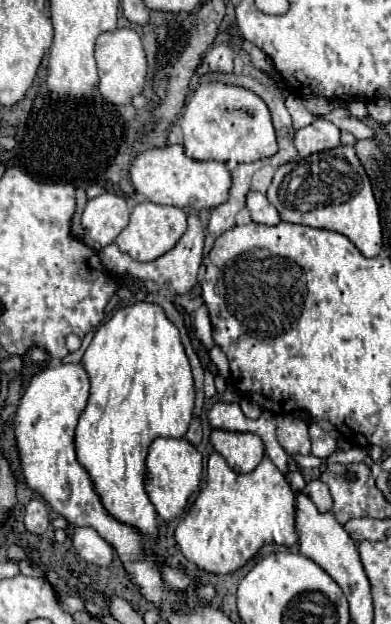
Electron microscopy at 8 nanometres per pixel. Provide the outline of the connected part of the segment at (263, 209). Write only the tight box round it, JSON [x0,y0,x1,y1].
[246,191,280,225]

